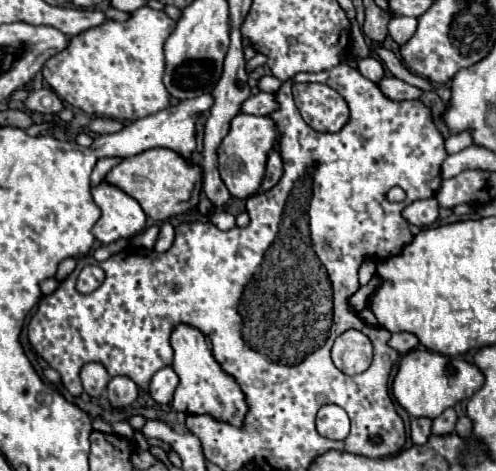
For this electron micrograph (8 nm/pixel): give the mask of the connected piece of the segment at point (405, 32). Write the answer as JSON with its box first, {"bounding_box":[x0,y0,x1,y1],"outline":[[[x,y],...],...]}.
{"bounding_box":[388,16,416,44],"outline":[[[402,16],[402,18],[392,18],[390,20],[390,24],[388,24],[388,34],[398,42],[398,44],[402,44],[402,42],[406,42],[408,38],[412,38],[412,34],[414,34],[414,30],[416,30],[416,18],[406,18],[406,16]]]}

